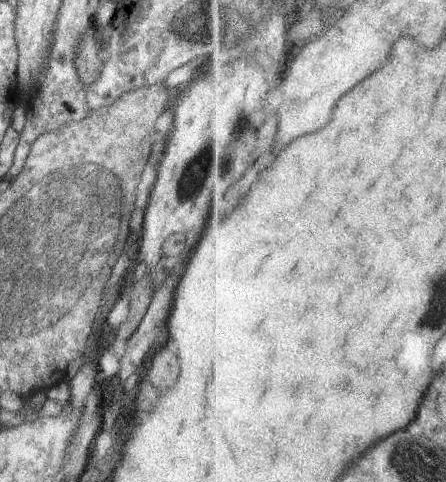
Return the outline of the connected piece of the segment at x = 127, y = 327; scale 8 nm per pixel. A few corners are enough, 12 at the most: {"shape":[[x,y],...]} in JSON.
{"shape":[[148,272],[134,284],[128,321],[116,330],[119,358],[154,293]]}

